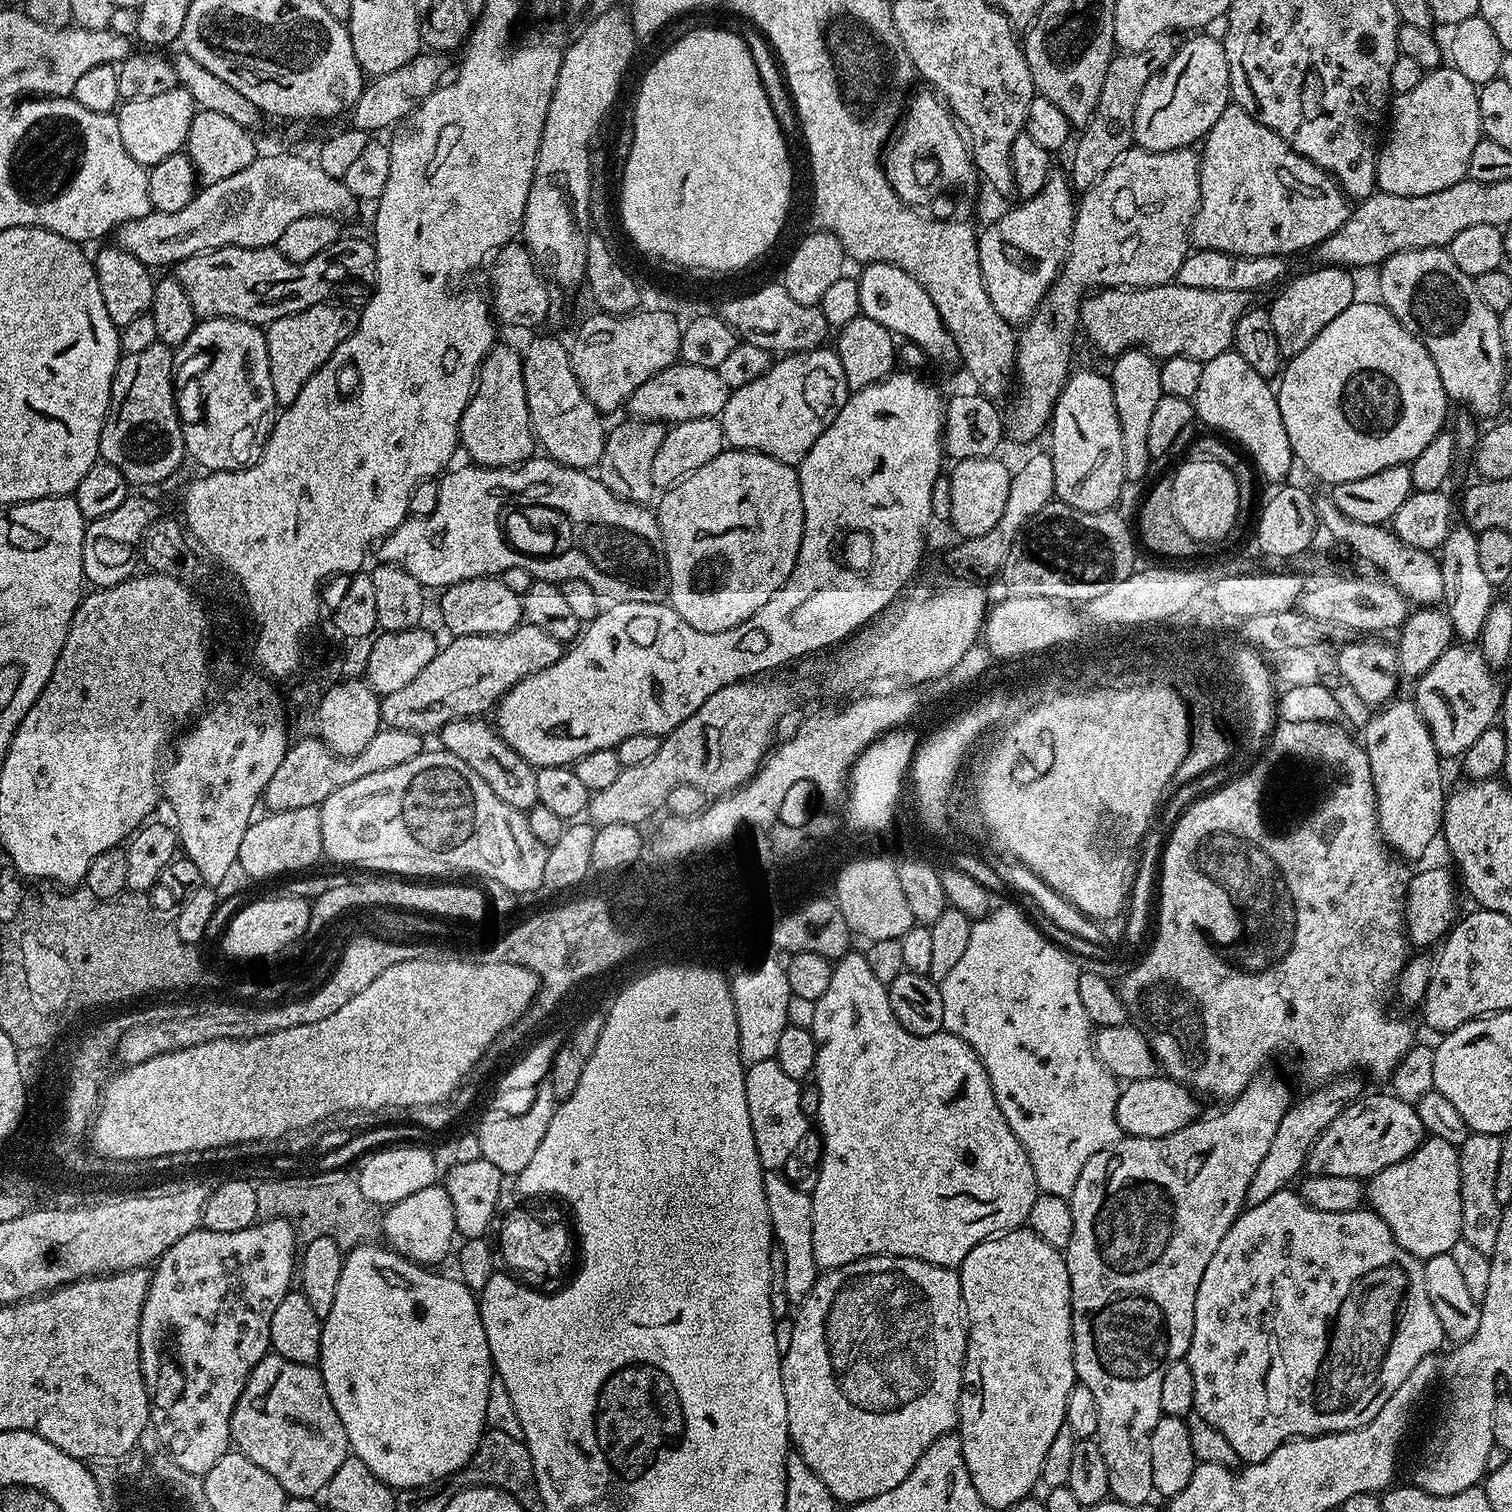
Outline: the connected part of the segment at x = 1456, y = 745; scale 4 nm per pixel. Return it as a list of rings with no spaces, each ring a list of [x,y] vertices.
[[[1472,646],[1448,648],[1415,681],[1414,703],[1420,717],[1430,730],[1430,738],[1441,757],[1463,757],[1465,750],[1474,746],[1482,730],[1493,727],[1500,715],[1502,699],[1501,681],[1492,680],[1493,669],[1482,658],[1482,654]]]

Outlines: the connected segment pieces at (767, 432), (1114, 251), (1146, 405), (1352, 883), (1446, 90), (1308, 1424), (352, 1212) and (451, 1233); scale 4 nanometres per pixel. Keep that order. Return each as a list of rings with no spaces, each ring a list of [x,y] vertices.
[[[821,346],[808,352],[784,354],[761,377],[741,388],[729,391],[728,401],[719,414],[719,422],[724,431],[725,441],[733,449],[746,452],[761,452],[783,464],[799,466],[804,461],[810,446],[818,442],[818,438],[830,426],[834,418],[838,418],[841,404],[847,402],[850,389],[846,382],[846,374],[840,372],[840,359],[831,347]]]
[[[1133,146],[1081,196],[1084,197],[1081,200],[1079,197],[1076,204],[1076,221],[1064,265],[1045,293],[1043,303],[1018,332],[1014,369],[1018,381],[1016,405],[1006,412],[1006,428],[1020,440],[1032,440],[1043,428],[1045,431],[1049,427],[1056,399],[1073,367],[1072,335],[1078,332],[1080,301],[1085,293],[1101,288],[1153,288],[1175,281],[1178,266],[1182,266],[1190,251],[1192,219],[1200,207],[1200,158],[1192,148],[1147,152]]]
[[[1138,348],[1121,352],[1111,361],[1110,379],[1114,390],[1114,406],[1118,414],[1118,422],[1122,426],[1122,458],[1124,474],[1129,481],[1140,480],[1148,472],[1148,447],[1146,438],[1150,427],[1150,417],[1158,406],[1158,398],[1164,395],[1160,385],[1160,364],[1157,357]]]
[[[1280,722],[1277,723],[1275,732],[1270,736],[1270,743],[1267,745],[1266,751],[1262,758],[1252,769],[1245,771],[1237,778],[1229,781],[1223,788],[1216,792],[1211,792],[1206,796],[1201,797],[1190,805],[1181,815],[1179,820],[1171,825],[1172,837],[1168,840],[1168,845],[1164,844],[1162,848],[1162,859],[1158,864],[1158,903],[1154,908],[1154,935],[1151,937],[1150,943],[1147,945],[1144,957],[1121,978],[1118,983],[1118,991],[1124,1007],[1128,1009],[1133,1017],[1137,1016],[1141,1020],[1139,1023],[1143,1025],[1149,1033],[1157,1032],[1164,1040],[1151,1041],[1152,1055],[1158,1065],[1159,1071],[1167,1076],[1170,1080],[1176,1080],[1179,1084],[1184,1084],[1185,1087],[1192,1090],[1193,1093],[1199,1094],[1201,1097],[1213,1096],[1216,1100],[1224,1100],[1223,1102],[1231,1102],[1236,1097],[1242,1094],[1242,1090],[1251,1080],[1257,1075],[1256,1072],[1275,1052],[1293,1052],[1298,1059],[1304,1063],[1304,1068],[1310,1075],[1316,1079],[1316,1082],[1327,1082],[1333,1078],[1343,1077],[1351,1068],[1361,1068],[1364,1072],[1369,1072],[1376,1080],[1387,1081],[1391,1077],[1392,1071],[1398,1066],[1398,1062],[1402,1062],[1402,1058],[1412,1049],[1414,1037],[1412,1037],[1412,1028],[1404,1020],[1387,1020],[1384,1017],[1384,1011],[1388,1008],[1388,991],[1394,988],[1394,985],[1400,979],[1400,973],[1404,971],[1404,965],[1410,959],[1410,943],[1405,933],[1405,921],[1402,919],[1404,911],[1405,892],[1408,889],[1410,877],[1409,870],[1403,868],[1405,865],[1399,859],[1391,858],[1388,860],[1389,853],[1386,851],[1385,845],[1378,839],[1378,825],[1376,822],[1376,791],[1374,790],[1374,782],[1370,774],[1370,762],[1367,754],[1364,753],[1363,747],[1359,743],[1356,744],[1343,732],[1337,725],[1326,724],[1324,722]]]
[[[1441,66],[1427,71],[1414,86],[1413,90],[1397,93],[1390,104],[1388,127],[1390,134],[1385,135],[1377,153],[1376,185],[1379,191],[1397,194],[1399,197],[1422,197],[1424,194],[1437,193],[1448,189],[1465,179],[1471,151],[1482,138],[1481,115],[1478,112],[1479,91],[1477,85],[1453,66]]]
[[[1285,1190],[1266,1198],[1266,1202],[1245,1207],[1234,1226],[1226,1230],[1226,1238],[1222,1238],[1218,1250],[1214,1250],[1214,1258],[1210,1258],[1202,1282],[1198,1282],[1198,1298],[1194,1298],[1194,1334],[1186,1357],[1190,1374],[1194,1374],[1194,1412],[1206,1418],[1206,1422],[1234,1446],[1234,1454],[1238,1454],[1241,1462],[1257,1464],[1270,1458],[1270,1454],[1288,1440],[1349,1432],[1366,1426],[1374,1414],[1386,1406],[1386,1398],[1410,1378],[1410,1370],[1414,1370],[1422,1358],[1439,1353],[1443,1344],[1446,1344],[1446,1337],[1442,1322],[1438,1322],[1438,1314],[1434,1314],[1434,1306],[1430,1306],[1430,1294],[1426,1294],[1424,1261],[1398,1246],[1390,1226],[1382,1222],[1377,1212],[1361,1206],[1346,1214],[1326,1214],[1305,1204],[1299,1191]]]
[[[351,1171],[349,1172],[320,1172],[317,1176],[284,1176],[281,1180],[264,1180],[259,1181],[256,1184],[256,1193],[258,1194],[258,1217],[260,1220],[279,1220],[281,1218],[292,1221],[297,1233],[305,1241],[313,1240],[314,1238],[334,1238],[334,1242],[342,1250],[351,1250],[356,1247],[357,1244],[365,1243],[369,1238],[375,1237],[378,1232],[378,1216],[374,1213],[374,1205],[371,1204],[367,1198],[362,1194],[362,1190],[358,1190],[358,1182],[355,1175]]]
[[[443,1183],[426,1186],[426,1190],[418,1190],[418,1194],[402,1198],[402,1202],[387,1205],[383,1212],[382,1236],[384,1232],[385,1238],[388,1239],[385,1240],[387,1247],[392,1251],[421,1266],[436,1266],[439,1260],[444,1260],[447,1256],[449,1259],[454,1248],[452,1239],[457,1239],[458,1233],[454,1222],[454,1206]]]

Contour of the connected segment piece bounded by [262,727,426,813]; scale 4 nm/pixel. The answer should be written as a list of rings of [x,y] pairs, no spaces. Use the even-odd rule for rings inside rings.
[[[381,727],[379,732],[370,738],[366,750],[356,756],[335,756],[319,738],[300,740],[289,747],[282,758],[274,778],[270,778],[270,786],[266,786],[262,804],[269,813],[286,810],[302,810],[317,807],[334,794],[334,790],[342,790],[350,782],[358,782],[358,778],[366,778],[366,774],[374,774],[378,770],[390,770],[390,766],[402,766],[402,762],[410,762],[418,753],[425,751],[426,744],[421,736],[406,730],[394,730]]]

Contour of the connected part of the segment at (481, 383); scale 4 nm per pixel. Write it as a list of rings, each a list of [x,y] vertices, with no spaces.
[[[493,347],[480,364],[476,386],[460,419],[460,444],[477,465],[510,468],[533,455],[534,435],[523,384],[523,362],[519,351]]]

